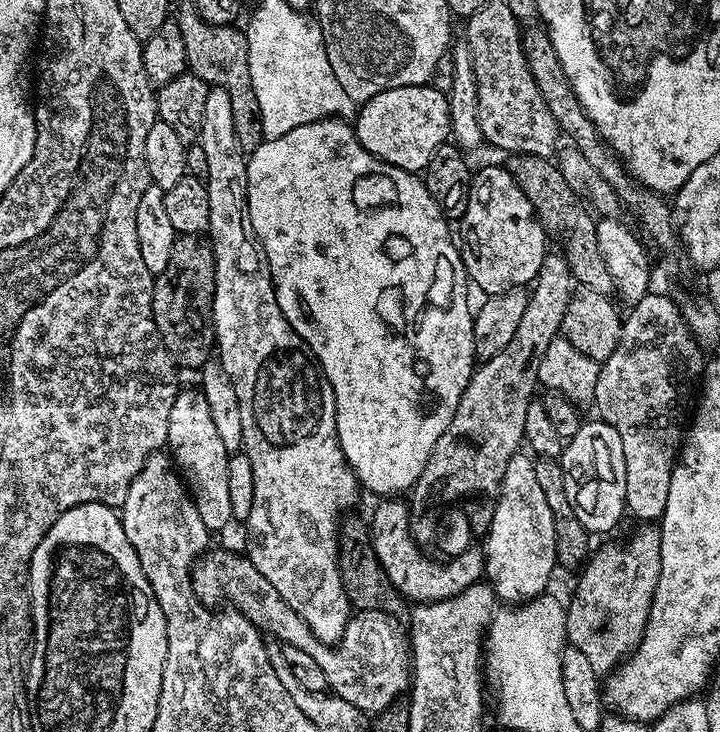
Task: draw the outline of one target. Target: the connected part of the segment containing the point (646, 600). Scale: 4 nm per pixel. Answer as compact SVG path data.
M644 526L634 538L644 543L644 556L636 556L632 564L644 560L644 568L636 568L636 576L620 576L620 560L632 556L632 548L624 543L610 545L598 553L585 568L576 584L572 601L566 604L566 640L573 648L586 654L587 661L597 674L611 673L640 643L650 614L654 590L660 573L660 530L656 526Z

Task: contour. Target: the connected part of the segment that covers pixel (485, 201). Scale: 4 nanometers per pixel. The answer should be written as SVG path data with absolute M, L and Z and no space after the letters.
M488 164L476 172L476 177L467 185L468 201L464 204L464 217L460 220L460 240L458 236L458 260L468 271L468 276L484 291L485 297L502 294L511 287L525 287L535 281L546 255L546 237L540 225L540 217L532 208L530 198L522 194L518 182L508 172L507 167Z

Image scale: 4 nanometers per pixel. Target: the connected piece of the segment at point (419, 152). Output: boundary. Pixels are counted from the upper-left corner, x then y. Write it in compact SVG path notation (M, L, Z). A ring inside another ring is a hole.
M433 85L395 87L365 101L357 111L353 132L358 144L376 160L413 174L422 172L433 153L449 137L448 97Z

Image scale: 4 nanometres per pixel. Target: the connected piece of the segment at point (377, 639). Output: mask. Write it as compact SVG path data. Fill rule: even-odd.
M366 610L355 613L345 628L342 642L342 647L344 647L341 655L344 656L342 664L336 668L330 666L328 670L329 689L336 694L342 686L342 698L367 714L382 712L390 707L403 691L405 693L409 689L412 682L412 672L407 657L402 656L403 650L404 653L406 650L406 642L405 639L403 642L400 628L395 622L398 622L395 615L382 611ZM360 662L362 666L358 666ZM348 668L356 670L354 674L356 674L357 684L346 684L346 676L350 676ZM340 680L342 684L336 684ZM344 686L348 688L348 692L356 692L356 694L344 696Z

